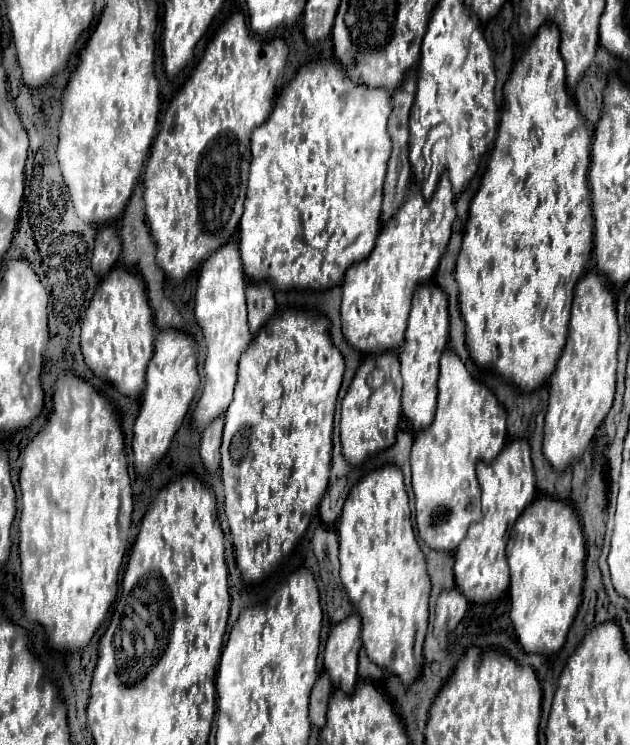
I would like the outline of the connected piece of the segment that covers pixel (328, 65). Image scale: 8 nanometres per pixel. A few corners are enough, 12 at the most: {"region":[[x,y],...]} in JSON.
{"region":[[302,65],[250,141],[252,281],[370,255],[388,89]]}

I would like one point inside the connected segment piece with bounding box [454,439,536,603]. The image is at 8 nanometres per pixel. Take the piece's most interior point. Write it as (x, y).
(481, 573)

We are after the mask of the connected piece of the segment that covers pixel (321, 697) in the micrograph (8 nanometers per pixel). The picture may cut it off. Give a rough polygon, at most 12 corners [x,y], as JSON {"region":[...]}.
{"region":[[322,673],[310,693],[310,721],[326,723],[332,683]]}

